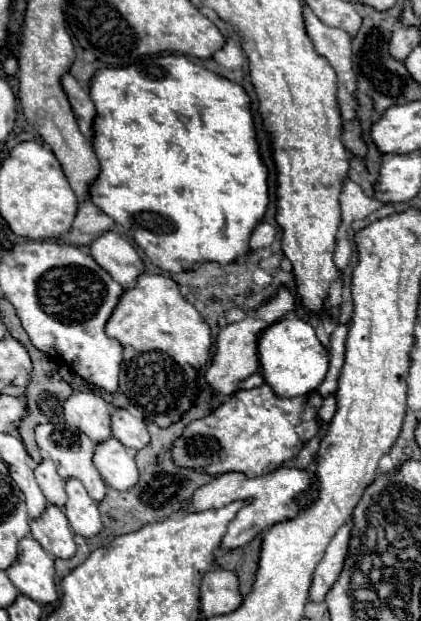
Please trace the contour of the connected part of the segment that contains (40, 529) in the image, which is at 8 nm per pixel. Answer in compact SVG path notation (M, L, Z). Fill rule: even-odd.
M47 505L45 511L29 521L31 535L41 543L41 547L55 557L69 559L75 553L75 541L67 517L57 505Z

